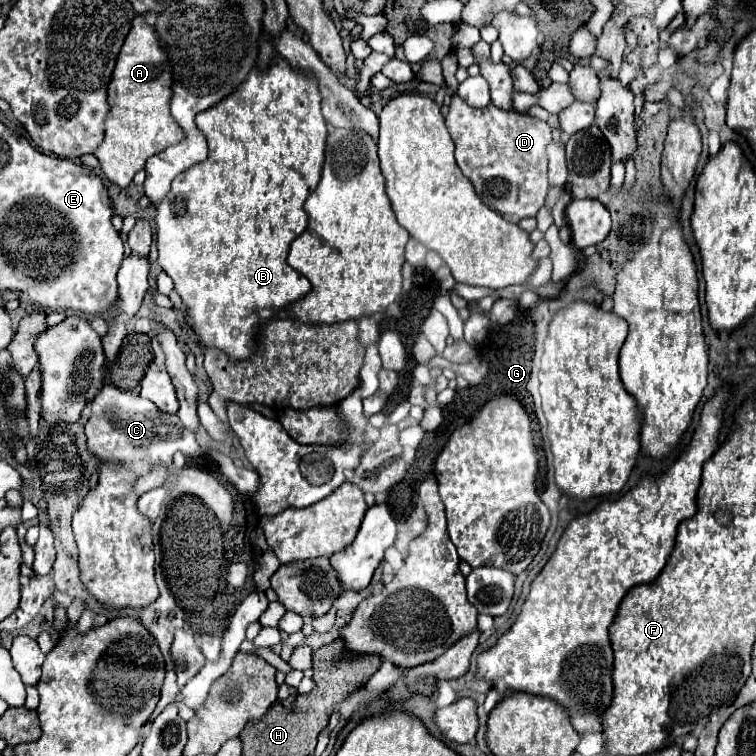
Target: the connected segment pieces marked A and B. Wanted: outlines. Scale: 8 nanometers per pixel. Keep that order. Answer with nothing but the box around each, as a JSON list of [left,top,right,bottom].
[[95,15,185,189],[155,55,327,361]]

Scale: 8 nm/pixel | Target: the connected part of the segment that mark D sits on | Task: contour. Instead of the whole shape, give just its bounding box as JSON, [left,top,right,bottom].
[445,95,551,223]

